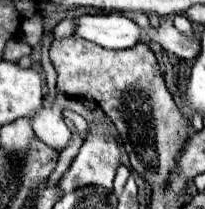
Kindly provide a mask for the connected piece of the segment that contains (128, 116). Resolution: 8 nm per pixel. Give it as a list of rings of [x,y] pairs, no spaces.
[[[69,36],[69,38],[59,38],[51,44],[49,58],[57,70],[57,88],[69,98],[81,98],[85,94],[93,96],[93,100],[111,118],[117,132],[121,134],[133,170],[141,178],[145,178],[145,182],[149,182],[151,190],[161,188],[177,166],[177,158],[181,152],[181,126],[187,126],[187,118],[175,106],[173,96],[169,94],[165,80],[159,72],[155,54],[147,48],[147,44],[139,42],[135,48],[129,50],[107,50],[79,36]]]

